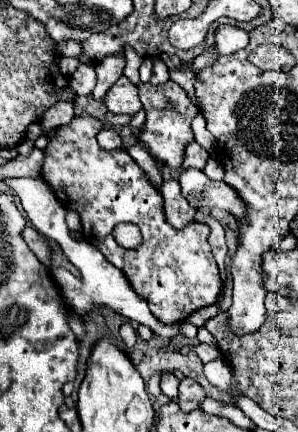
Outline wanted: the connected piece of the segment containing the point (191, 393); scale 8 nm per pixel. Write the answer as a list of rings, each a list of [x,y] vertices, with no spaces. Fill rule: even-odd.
[[[183,378],[181,384],[179,384],[179,398],[177,398],[177,404],[181,410],[185,412],[191,412],[197,408],[197,404],[205,398],[203,394],[203,388],[191,380],[191,378]]]

